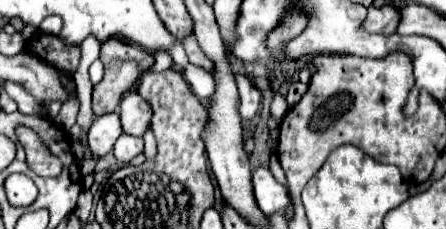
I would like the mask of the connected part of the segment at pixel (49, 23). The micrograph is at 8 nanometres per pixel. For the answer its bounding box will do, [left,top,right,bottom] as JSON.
[39,16,61,36]

